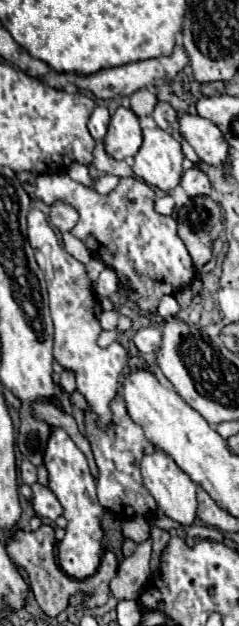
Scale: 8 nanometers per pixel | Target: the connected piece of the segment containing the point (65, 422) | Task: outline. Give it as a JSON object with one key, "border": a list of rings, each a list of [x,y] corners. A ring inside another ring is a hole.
{"border":[[[42,403],[42,405],[32,405],[32,415],[34,415],[38,421],[46,421],[46,423],[52,425],[52,427],[62,427],[62,429],[70,435],[70,439],[80,447],[80,451],[86,455],[88,465],[90,465],[90,471],[98,471],[98,467],[96,467],[96,463],[94,463],[94,457],[92,457],[92,451],[90,451],[90,443],[88,443],[88,439],[78,431],[76,421],[74,421],[72,415],[66,415],[64,411],[56,409],[54,405],[44,405],[44,403]]]}

